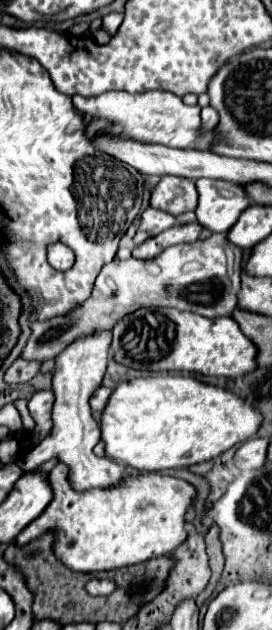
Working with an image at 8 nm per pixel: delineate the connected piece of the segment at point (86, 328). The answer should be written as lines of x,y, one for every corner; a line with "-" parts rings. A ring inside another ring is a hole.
212,234
200,242
170,246
154,260
114,260
98,274
92,298
88,298
84,306
78,306
68,318
54,318
48,322
32,324
32,334
20,352
20,358
36,362
56,358
56,354
60,354
60,350
64,350
72,338
90,334
92,330
110,330
124,314
148,306
172,306
206,318
232,316
238,302
236,296
240,292
240,264
242,250
232,246
226,240
226,234
-
190,260
202,262
202,268
182,274
182,266

